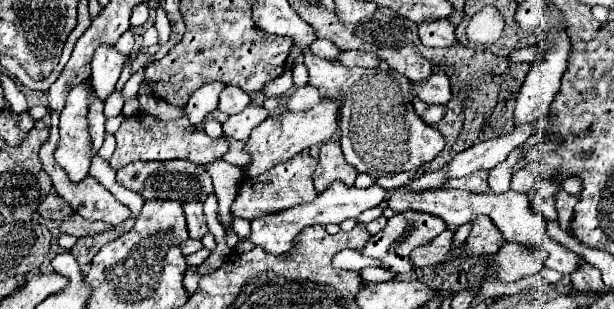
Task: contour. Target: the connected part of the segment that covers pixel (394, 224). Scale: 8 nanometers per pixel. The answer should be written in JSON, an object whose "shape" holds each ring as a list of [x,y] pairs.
{"shape":[[[404,211],[404,213],[396,213],[394,217],[388,219],[386,227],[372,235],[368,239],[368,243],[364,245],[364,249],[360,251],[362,255],[366,257],[374,257],[374,259],[380,259],[382,265],[394,273],[394,275],[404,275],[408,271],[412,271],[412,263],[410,263],[410,251],[422,243],[428,243],[432,241],[438,233],[442,233],[446,227],[444,227],[444,221],[442,219],[436,219],[436,215],[424,215],[424,213],[418,213],[418,211]]]}

